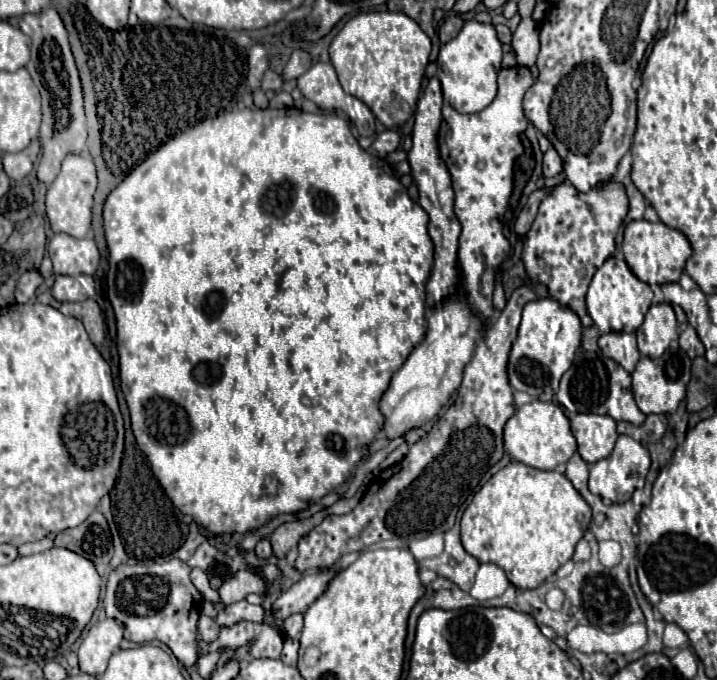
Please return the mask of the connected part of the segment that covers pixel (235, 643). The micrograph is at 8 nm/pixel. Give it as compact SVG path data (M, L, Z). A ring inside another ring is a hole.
M240 620L234 626L222 628L218 638L210 644L200 640L200 656L206 652L220 650L238 650L240 646L250 644L250 654L254 658L280 658L284 646L284 632L272 624L258 624Z

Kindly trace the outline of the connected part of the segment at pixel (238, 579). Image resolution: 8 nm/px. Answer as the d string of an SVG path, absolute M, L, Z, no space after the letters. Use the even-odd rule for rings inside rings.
M240 570L233 574L229 580L226 579L218 592L222 598L222 606L228 606L238 600L244 600L246 594L250 594L250 592L264 592L264 584L262 584L262 578L257 574Z

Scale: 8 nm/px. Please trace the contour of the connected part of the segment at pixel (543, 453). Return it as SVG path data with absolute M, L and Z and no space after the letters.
M534 400L514 412L514 416L504 426L504 450L518 462L538 468L554 470L558 464L568 462L576 452L576 440L570 432L570 422L556 402Z

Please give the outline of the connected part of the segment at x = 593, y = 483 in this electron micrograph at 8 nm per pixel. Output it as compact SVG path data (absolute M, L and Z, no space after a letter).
M618 436L612 454L590 466L590 492L614 504L624 504L626 500L632 498L632 492L636 488L644 486L648 468L650 468L648 450L640 442L632 440L630 436Z

